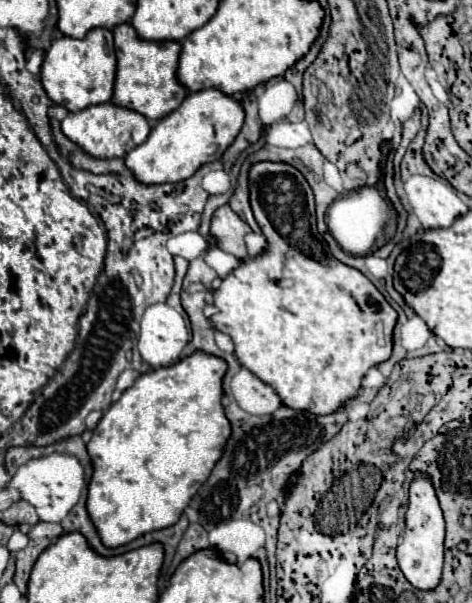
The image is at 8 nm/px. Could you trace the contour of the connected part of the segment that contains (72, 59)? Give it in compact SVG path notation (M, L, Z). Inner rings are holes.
M94 28L86 38L60 36L46 50L40 80L50 96L60 106L66 106L70 112L78 112L92 104L104 104L112 100L114 80L116 80L116 52L114 38L108 28Z

